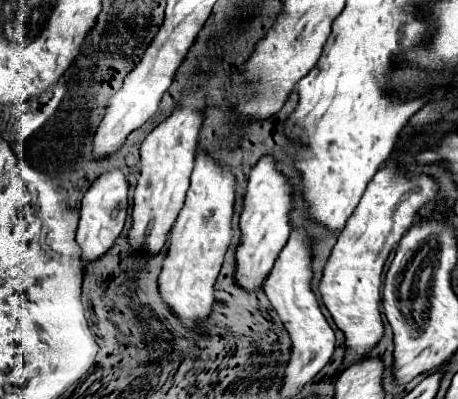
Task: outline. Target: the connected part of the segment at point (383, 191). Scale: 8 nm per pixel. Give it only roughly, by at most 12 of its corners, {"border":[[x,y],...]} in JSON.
{"border":[[394,151],[338,235],[320,281],[344,331],[338,371],[384,335],[382,267],[434,179]]}

